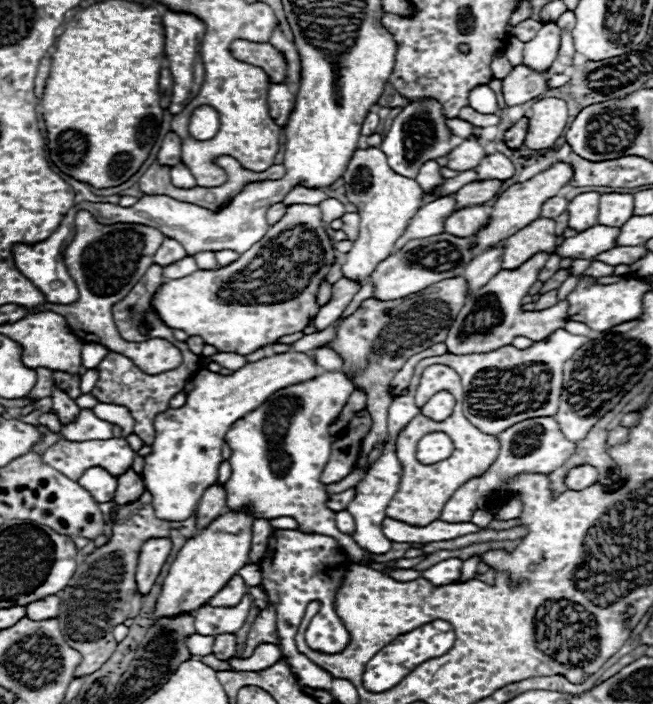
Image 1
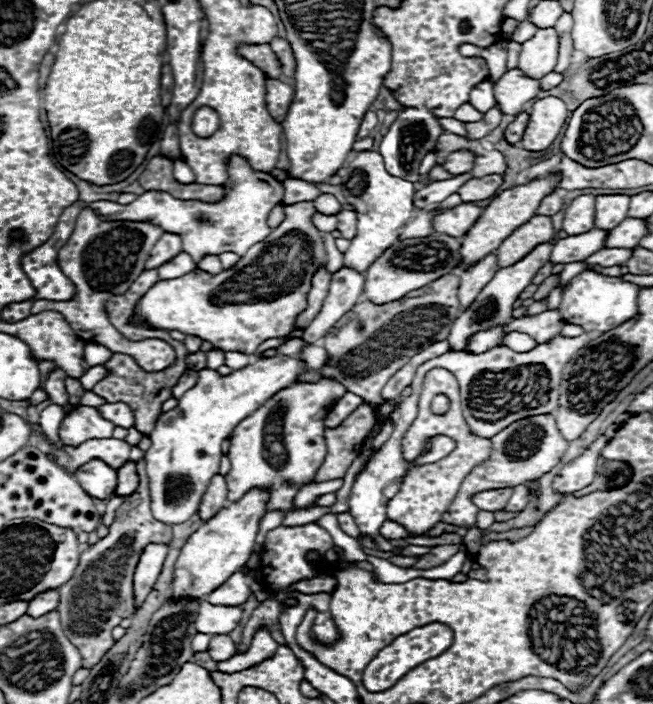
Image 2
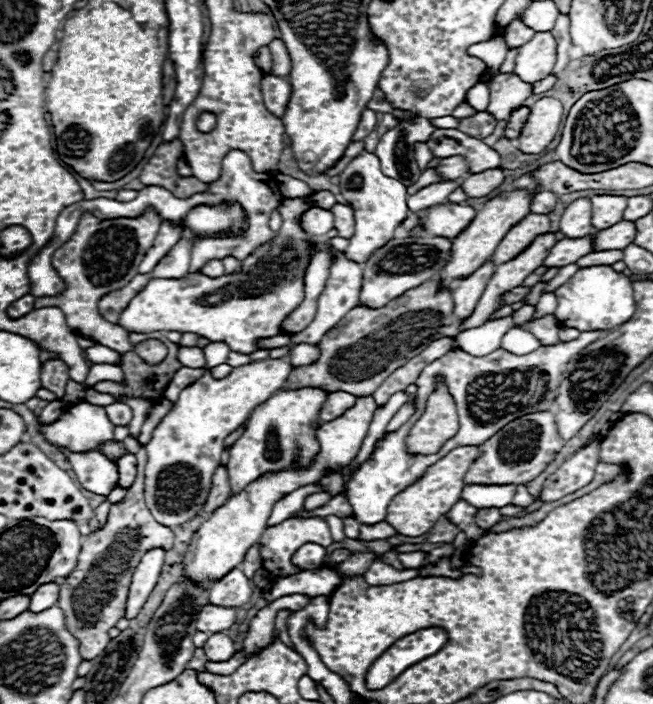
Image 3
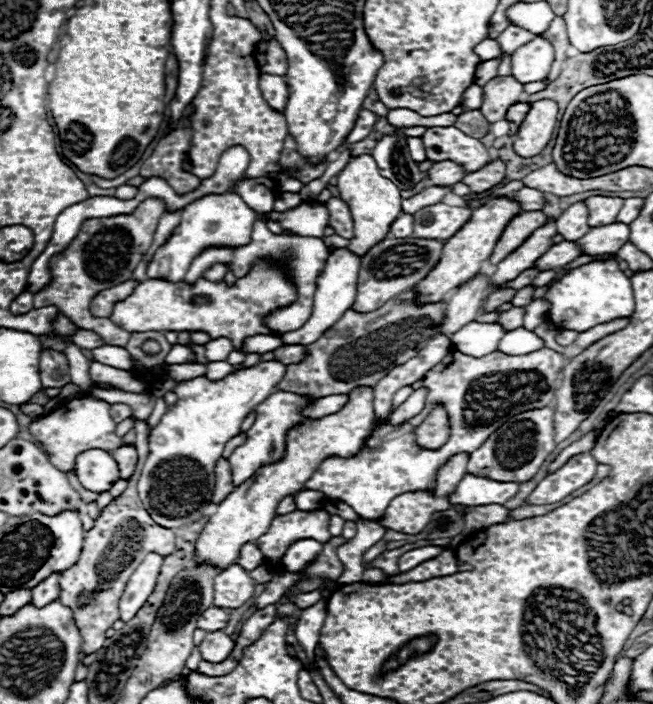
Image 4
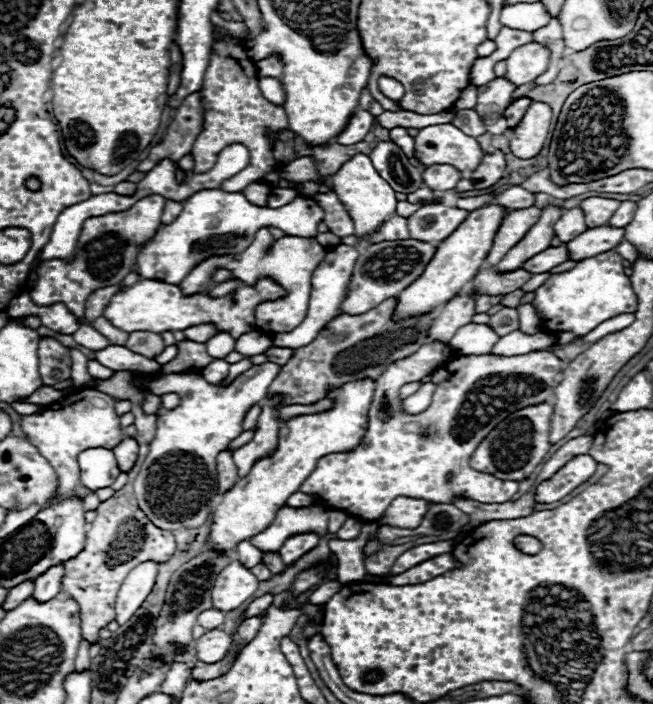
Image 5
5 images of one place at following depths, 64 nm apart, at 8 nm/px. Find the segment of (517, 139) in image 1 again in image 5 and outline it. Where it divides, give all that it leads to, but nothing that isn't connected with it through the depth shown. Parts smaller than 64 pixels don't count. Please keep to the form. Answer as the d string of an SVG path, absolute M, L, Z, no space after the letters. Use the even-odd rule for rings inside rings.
M518 98L518 100L514 100L514 102L506 108L504 118L506 118L506 122L508 122L508 128L516 128L516 126L520 124L520 120L522 120L522 116L526 114L526 110L530 108L530 104L532 104L532 100L528 100L528 98Z

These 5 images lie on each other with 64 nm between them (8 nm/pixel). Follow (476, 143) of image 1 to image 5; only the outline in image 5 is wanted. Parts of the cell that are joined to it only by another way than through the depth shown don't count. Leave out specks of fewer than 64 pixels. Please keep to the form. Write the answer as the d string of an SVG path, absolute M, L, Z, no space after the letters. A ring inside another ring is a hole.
M436 164L436 166L428 166L424 172L424 184L430 190L452 190L456 186L456 182L462 178L462 174L456 168L450 168L450 164Z

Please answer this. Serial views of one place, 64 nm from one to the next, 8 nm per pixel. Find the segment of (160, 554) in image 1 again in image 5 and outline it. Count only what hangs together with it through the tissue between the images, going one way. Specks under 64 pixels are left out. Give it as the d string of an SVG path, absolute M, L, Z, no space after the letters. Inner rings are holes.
M154 560L138 564L138 568L134 568L126 576L116 600L116 622L120 626L126 620L130 620L130 616L134 616L134 612L142 606L142 602L154 588L156 576L158 576L158 562Z

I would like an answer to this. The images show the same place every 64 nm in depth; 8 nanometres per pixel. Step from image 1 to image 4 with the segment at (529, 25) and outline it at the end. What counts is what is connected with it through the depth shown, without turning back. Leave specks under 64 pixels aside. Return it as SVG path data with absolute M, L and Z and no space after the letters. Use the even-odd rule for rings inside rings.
M510 24L500 36L498 36L498 42L500 42L500 48L506 52L506 54L512 54L516 48L520 48L522 44L528 44L530 40L534 40L536 34L532 34L530 30L524 30L516 24Z

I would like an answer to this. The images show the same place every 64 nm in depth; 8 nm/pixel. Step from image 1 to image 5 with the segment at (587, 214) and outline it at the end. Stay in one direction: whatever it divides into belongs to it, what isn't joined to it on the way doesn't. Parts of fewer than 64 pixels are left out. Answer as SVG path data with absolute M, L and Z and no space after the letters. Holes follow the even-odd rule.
M580 206L566 210L566 212L560 216L560 220L556 222L556 228L554 228L556 236L558 236L562 242L570 242L570 240L574 240L576 236L580 236L580 234L586 232L586 230L588 230L588 228L586 228L584 212L582 212Z

